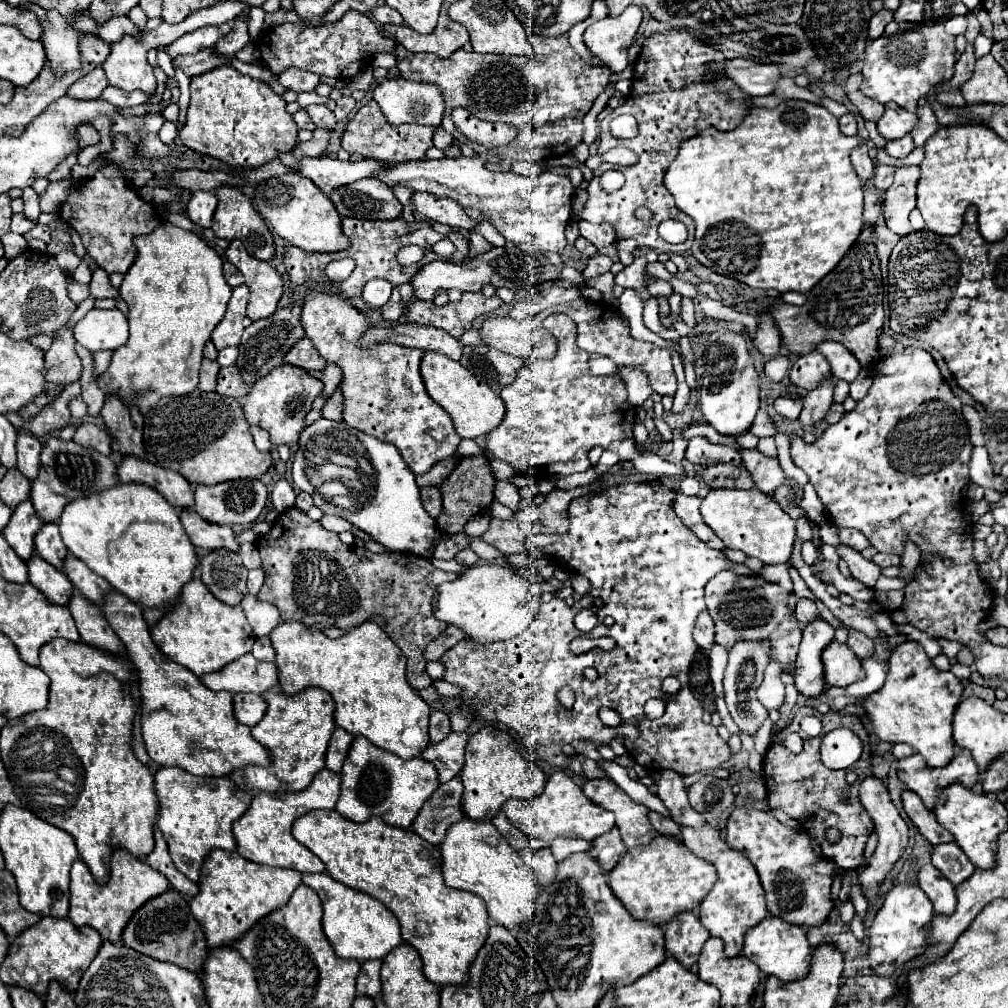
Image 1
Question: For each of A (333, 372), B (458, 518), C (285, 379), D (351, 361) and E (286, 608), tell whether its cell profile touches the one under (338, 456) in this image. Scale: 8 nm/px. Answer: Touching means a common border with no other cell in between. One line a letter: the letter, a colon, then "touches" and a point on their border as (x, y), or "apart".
A: apart
B: touches (438, 526)
C: touches (299, 434)
D: touches (382, 440)
E: touches (410, 552)

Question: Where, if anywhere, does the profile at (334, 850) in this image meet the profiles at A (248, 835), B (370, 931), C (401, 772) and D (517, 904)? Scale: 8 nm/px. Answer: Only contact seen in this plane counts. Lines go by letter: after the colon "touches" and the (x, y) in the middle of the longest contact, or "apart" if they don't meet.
A: touches (304, 844)
B: touches (373, 898)
C: touches (370, 818)
D: touches (452, 886)

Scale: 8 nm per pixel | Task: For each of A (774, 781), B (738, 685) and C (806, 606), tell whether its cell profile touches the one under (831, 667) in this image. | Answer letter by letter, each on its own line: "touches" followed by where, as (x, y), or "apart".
A: apart
B: apart
C: apart

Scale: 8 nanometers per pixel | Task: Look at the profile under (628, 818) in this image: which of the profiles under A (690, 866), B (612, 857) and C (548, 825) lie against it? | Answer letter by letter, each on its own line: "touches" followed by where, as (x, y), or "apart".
A: touches (643, 844)
B: touches (621, 836)
C: touches (599, 805)

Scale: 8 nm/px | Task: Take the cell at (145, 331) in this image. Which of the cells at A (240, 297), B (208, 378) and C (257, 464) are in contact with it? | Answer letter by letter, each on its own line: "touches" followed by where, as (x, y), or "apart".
A: touches (223, 315)
B: touches (198, 372)
C: touches (170, 396)

